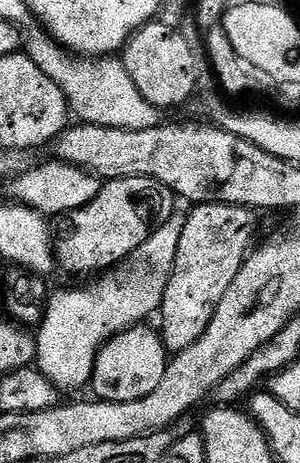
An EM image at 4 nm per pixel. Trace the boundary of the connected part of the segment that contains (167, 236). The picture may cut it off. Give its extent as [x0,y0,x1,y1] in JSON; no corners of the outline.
[36,216,185,391]

